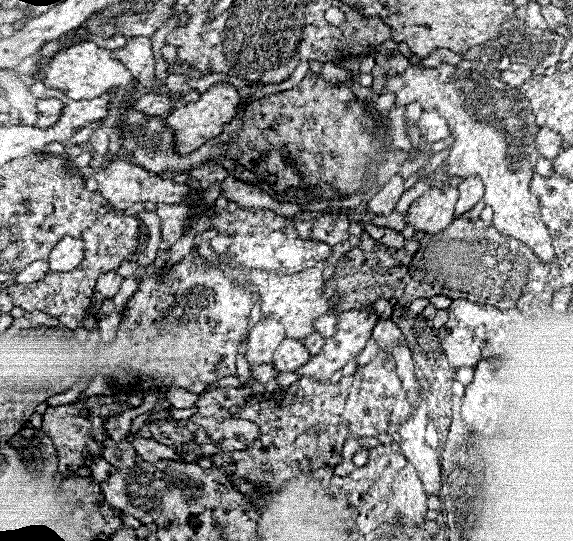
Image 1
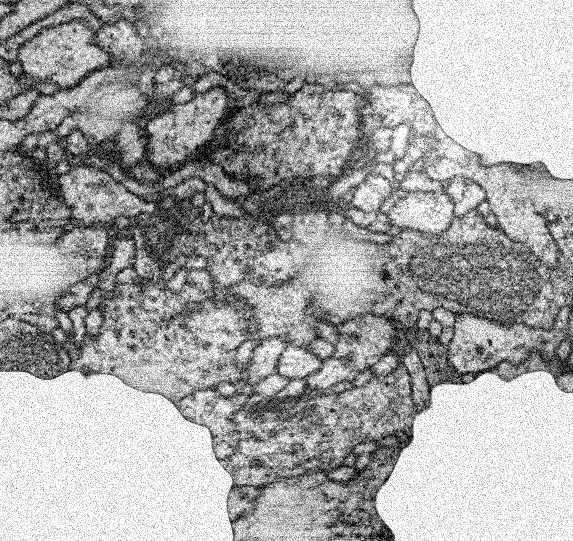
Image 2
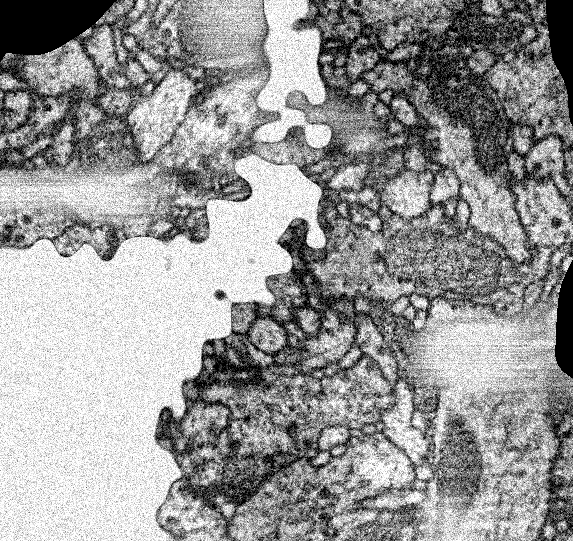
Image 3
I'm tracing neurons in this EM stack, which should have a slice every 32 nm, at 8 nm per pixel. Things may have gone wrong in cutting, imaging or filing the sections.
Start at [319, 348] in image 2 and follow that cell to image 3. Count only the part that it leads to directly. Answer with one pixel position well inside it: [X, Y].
[297, 337]

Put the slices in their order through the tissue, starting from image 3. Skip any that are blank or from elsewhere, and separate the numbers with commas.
3, 1, 2

